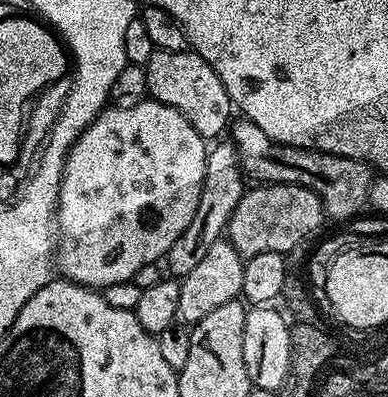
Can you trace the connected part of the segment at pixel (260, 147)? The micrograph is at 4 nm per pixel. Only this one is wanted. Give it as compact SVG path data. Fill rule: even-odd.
M239 117L237 121L229 127L229 141L233 142L238 153L238 164L247 175L250 174L262 184L285 184L288 186L303 186L312 192L322 202L322 209L327 215L334 218L350 218L353 214L358 214L368 206L370 197L370 180L372 177L372 168L367 162L357 162L354 158L345 158L335 154L323 154L321 150L303 150L300 146L281 146L279 142L274 142L256 124L252 124L246 118Z

